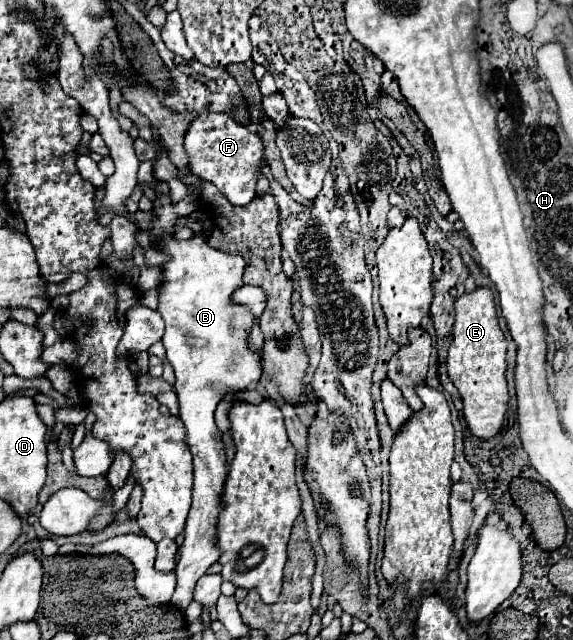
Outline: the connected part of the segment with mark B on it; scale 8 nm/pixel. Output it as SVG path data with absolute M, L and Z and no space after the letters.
M160 196L156 200L154 206L154 232L160 236L160 248L170 256L170 260L166 264L162 264L164 270L164 280L160 286L160 306L158 312L162 314L164 322L166 322L166 332L164 332L164 348L166 348L166 360L172 364L174 374L176 374L176 384L174 384L174 392L178 394L178 402L180 402L180 420L184 422L186 428L186 442L190 444L190 452L194 456L194 490L192 490L192 508L186 520L186 538L178 550L178 564L176 564L176 590L174 596L170 600L172 606L176 606L178 610L186 610L192 602L194 602L194 586L198 582L198 578L208 570L210 564L214 564L220 556L216 544L214 544L214 536L216 536L216 520L218 520L218 512L222 510L222 492L224 492L224 480L226 480L226 456L224 456L224 446L220 442L222 434L218 432L216 424L214 424L214 410L216 404L220 402L220 396L228 390L244 390L248 388L250 382L260 380L262 368L260 368L260 356L250 352L246 346L246 330L254 324L254 316L244 308L244 306L236 306L230 304L230 294L242 286L242 272L244 272L244 260L242 256L236 254L222 254L214 248L210 248L206 244L204 238L190 238L190 240L182 240L176 242L172 238L174 234L174 224L178 218L182 216L190 216L194 210L198 208L196 204L196 196L186 196L184 200L180 200L178 204L170 202L170 196Z

